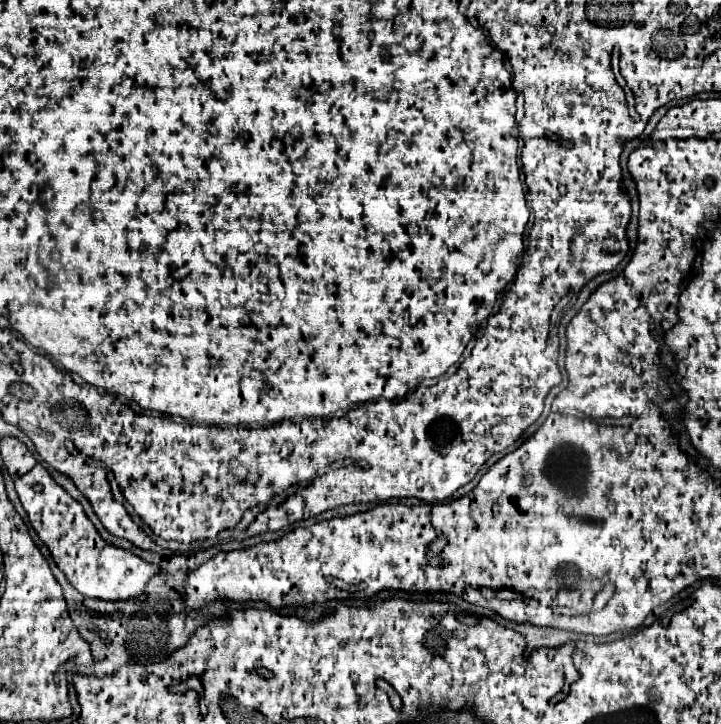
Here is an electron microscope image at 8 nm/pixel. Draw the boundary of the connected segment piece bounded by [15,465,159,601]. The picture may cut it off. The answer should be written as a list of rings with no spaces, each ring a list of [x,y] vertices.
[[[43,465],[27,471],[15,481],[17,495],[21,499],[31,527],[39,539],[47,545],[57,567],[65,573],[67,581],[87,597],[97,597],[105,601],[123,601],[141,597],[145,593],[147,581],[159,575],[159,567],[143,561],[127,549],[119,549],[101,539],[95,525],[87,519],[83,507],[53,481],[49,471]]]

